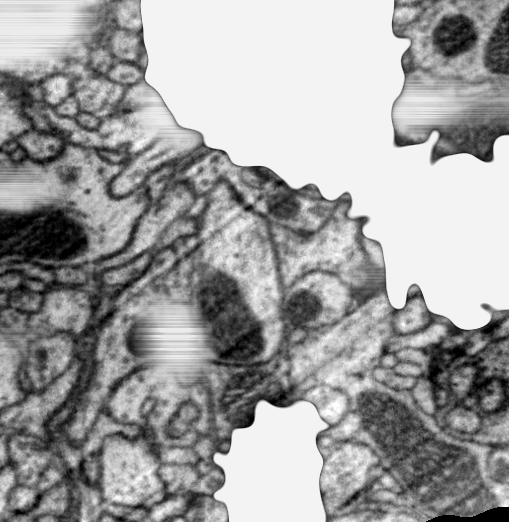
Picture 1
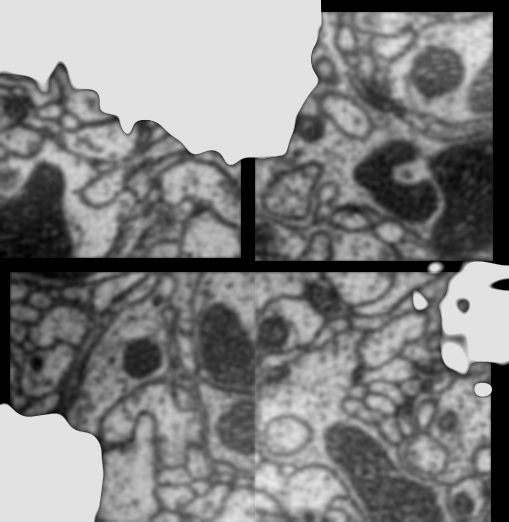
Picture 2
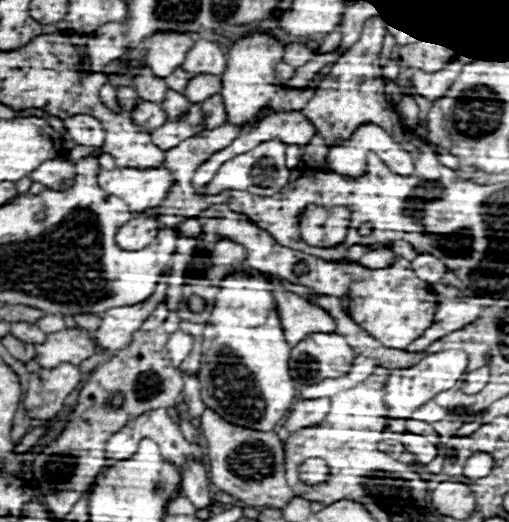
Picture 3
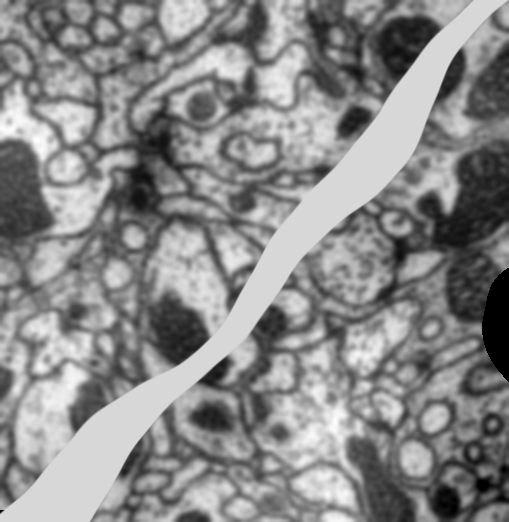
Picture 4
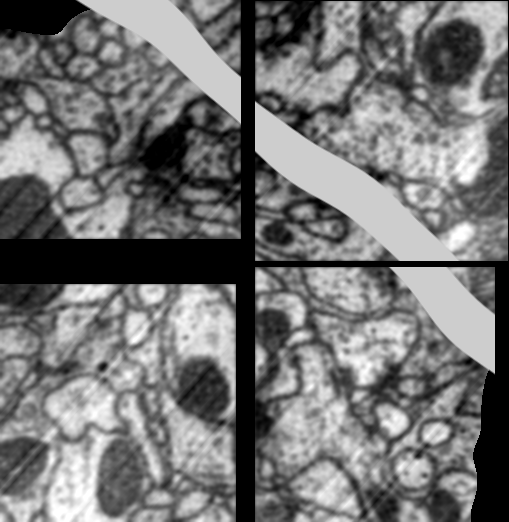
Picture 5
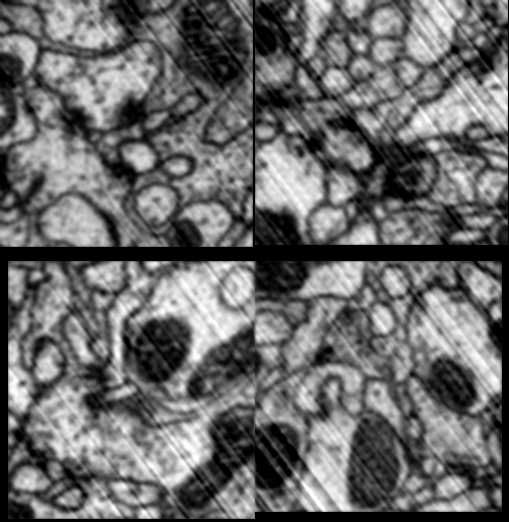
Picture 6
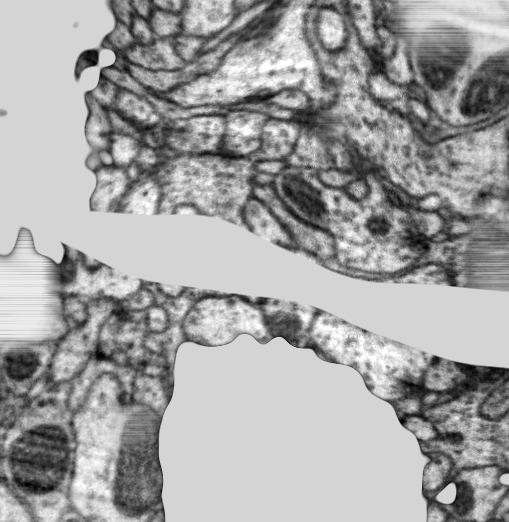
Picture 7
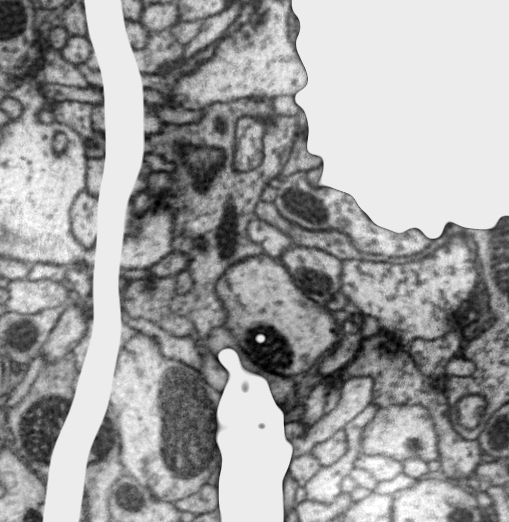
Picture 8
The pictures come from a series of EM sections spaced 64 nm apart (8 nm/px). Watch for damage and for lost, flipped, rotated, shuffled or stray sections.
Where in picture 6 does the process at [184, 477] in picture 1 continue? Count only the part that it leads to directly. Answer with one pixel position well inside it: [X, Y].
[408, 503]

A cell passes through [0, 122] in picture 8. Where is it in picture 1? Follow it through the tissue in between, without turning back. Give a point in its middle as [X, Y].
[41, 148]

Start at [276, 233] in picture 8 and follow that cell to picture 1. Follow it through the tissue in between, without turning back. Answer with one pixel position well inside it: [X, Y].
[336, 248]

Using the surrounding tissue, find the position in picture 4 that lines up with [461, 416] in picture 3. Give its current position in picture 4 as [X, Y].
[417, 365]

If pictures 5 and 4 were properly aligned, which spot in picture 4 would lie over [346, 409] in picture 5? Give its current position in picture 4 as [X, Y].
[349, 406]

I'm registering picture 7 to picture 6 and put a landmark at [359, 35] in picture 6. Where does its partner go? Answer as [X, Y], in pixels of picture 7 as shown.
[143, 3]

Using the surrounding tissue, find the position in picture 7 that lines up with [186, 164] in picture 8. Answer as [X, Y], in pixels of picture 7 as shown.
[172, 146]

